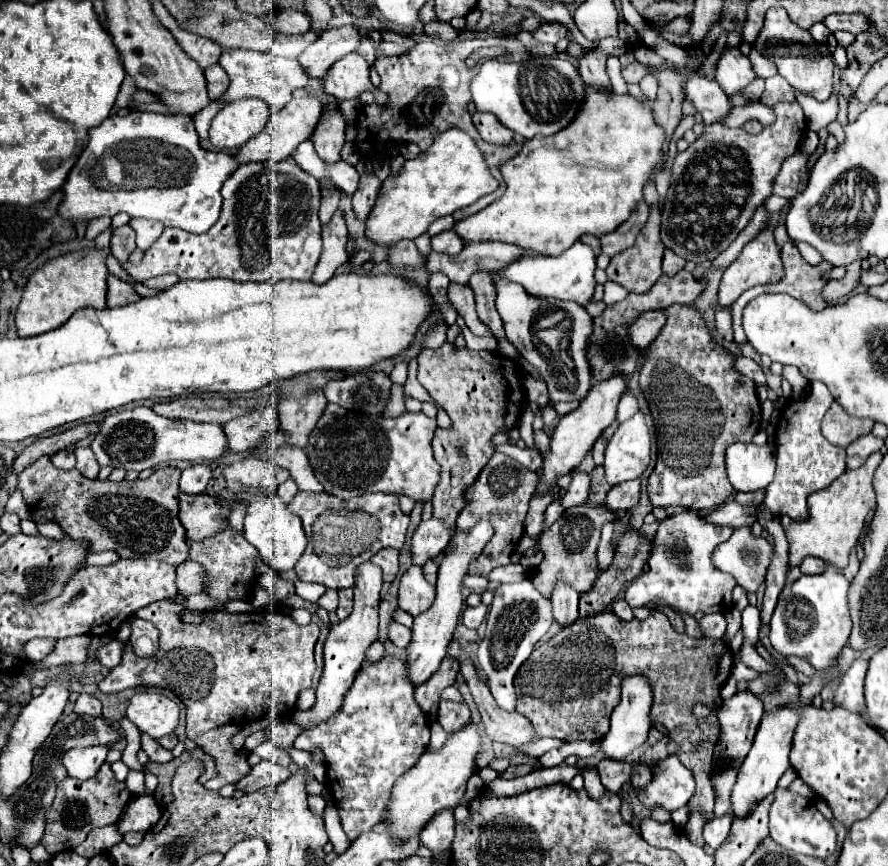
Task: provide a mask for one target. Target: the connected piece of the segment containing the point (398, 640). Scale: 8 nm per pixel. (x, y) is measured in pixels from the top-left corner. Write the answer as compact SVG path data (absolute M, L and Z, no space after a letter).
M390 623L390 627L388 627L388 639L396 645L396 647L408 647L410 643L410 639L412 639L412 631L408 629L408 627L404 627L404 625L400 625L400 623Z

